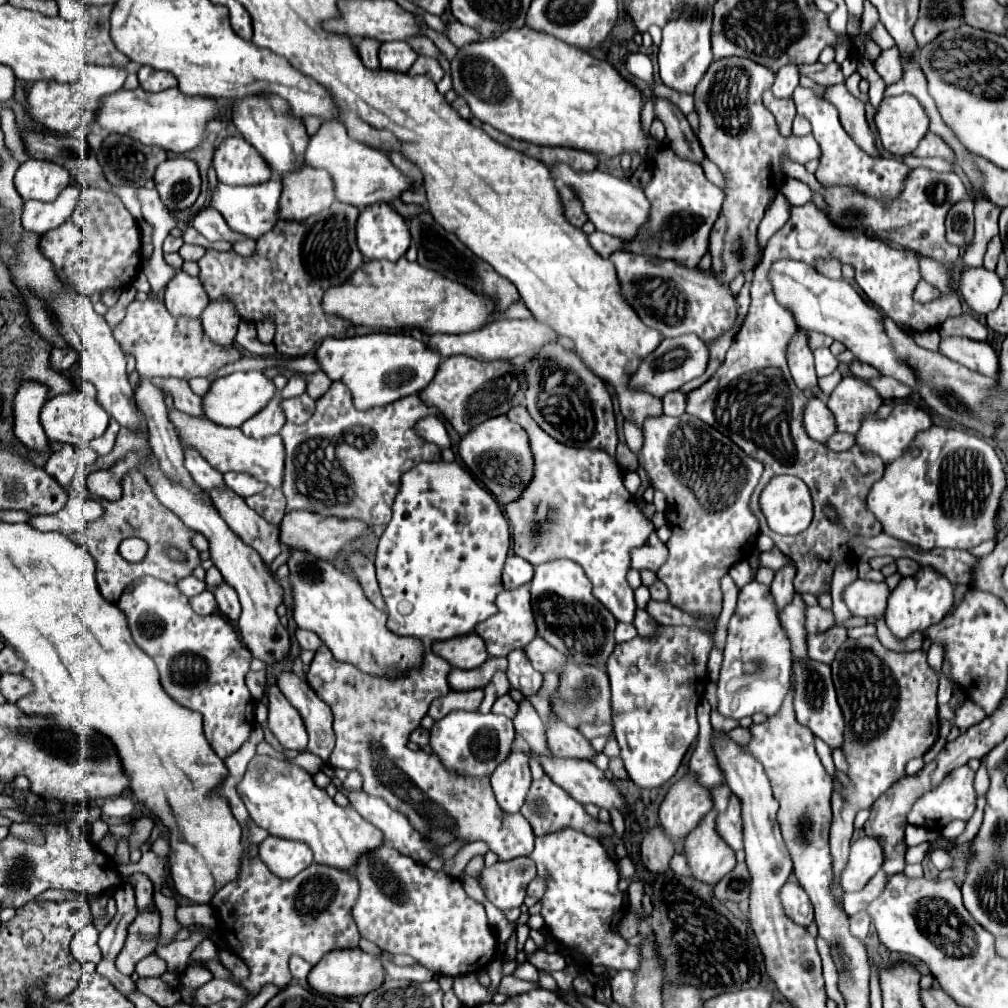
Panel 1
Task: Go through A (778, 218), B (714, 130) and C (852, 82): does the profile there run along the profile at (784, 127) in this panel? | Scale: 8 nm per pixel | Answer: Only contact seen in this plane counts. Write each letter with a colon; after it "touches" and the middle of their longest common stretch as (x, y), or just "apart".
A: apart
B: touches (773, 115)
C: apart

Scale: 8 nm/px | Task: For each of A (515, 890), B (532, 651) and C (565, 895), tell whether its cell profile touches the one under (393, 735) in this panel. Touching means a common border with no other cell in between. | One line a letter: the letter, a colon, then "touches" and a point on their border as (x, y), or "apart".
A: touches (513, 858)
B: apart
C: touches (534, 845)

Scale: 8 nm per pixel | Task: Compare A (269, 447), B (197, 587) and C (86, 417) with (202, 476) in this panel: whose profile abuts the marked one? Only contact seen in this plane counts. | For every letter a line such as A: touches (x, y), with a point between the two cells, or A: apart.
A: touches (204, 459)
B: apart
C: apart

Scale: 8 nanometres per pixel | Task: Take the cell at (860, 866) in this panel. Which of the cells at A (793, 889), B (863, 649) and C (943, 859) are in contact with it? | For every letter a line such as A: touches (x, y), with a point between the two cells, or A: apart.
A: apart
B: touches (845, 867)
C: apart

